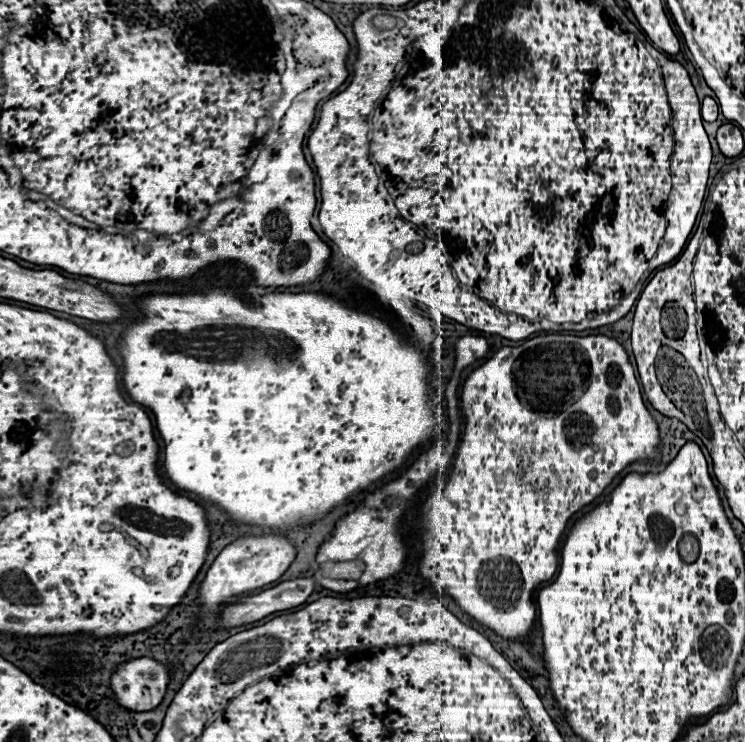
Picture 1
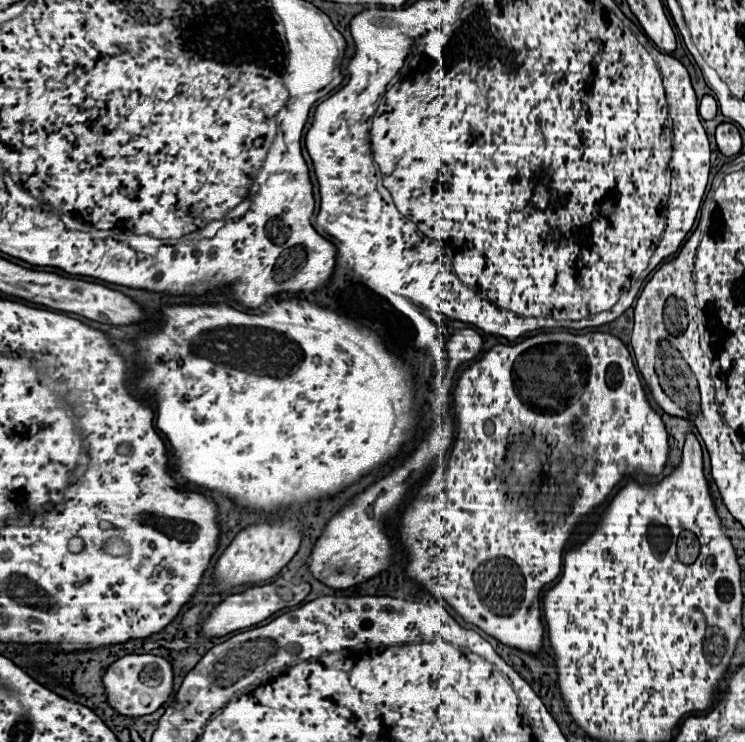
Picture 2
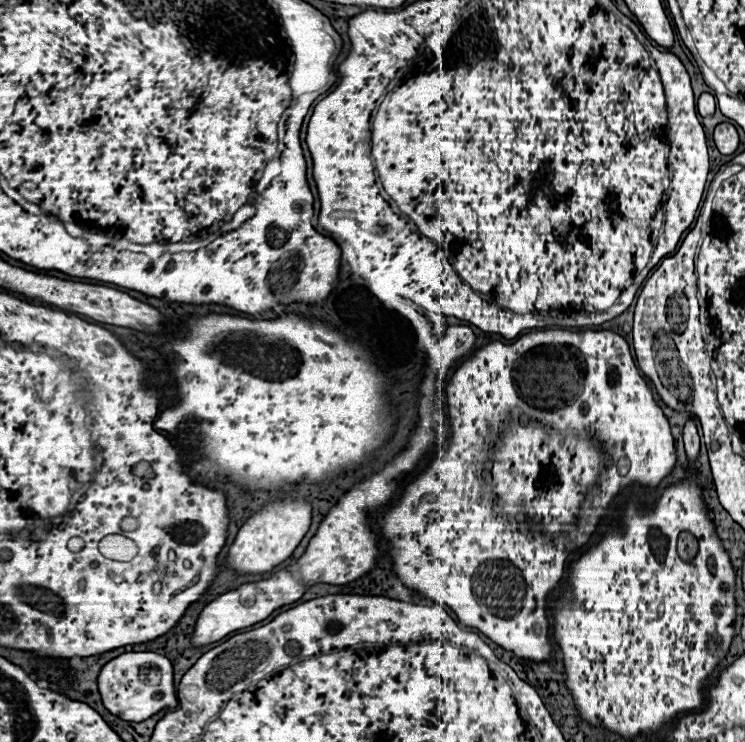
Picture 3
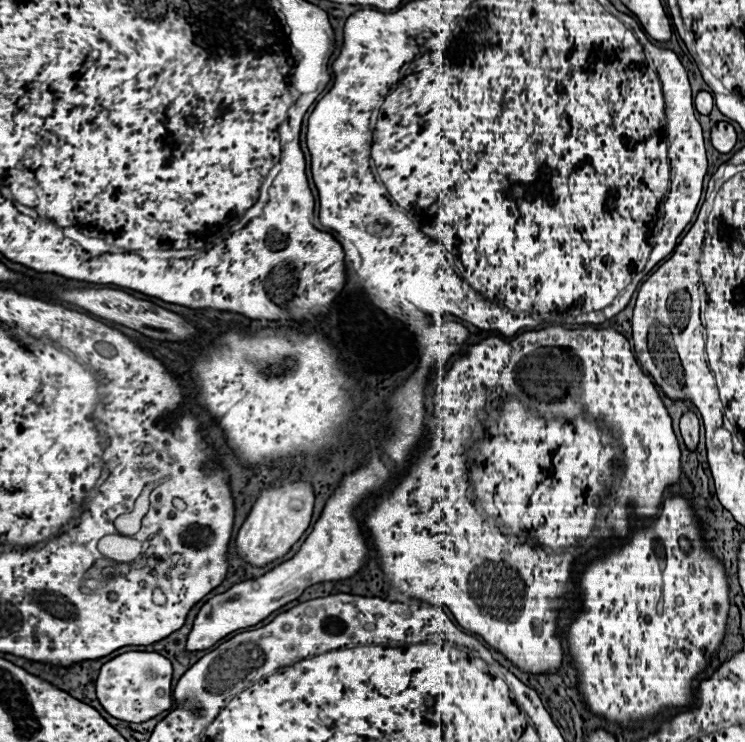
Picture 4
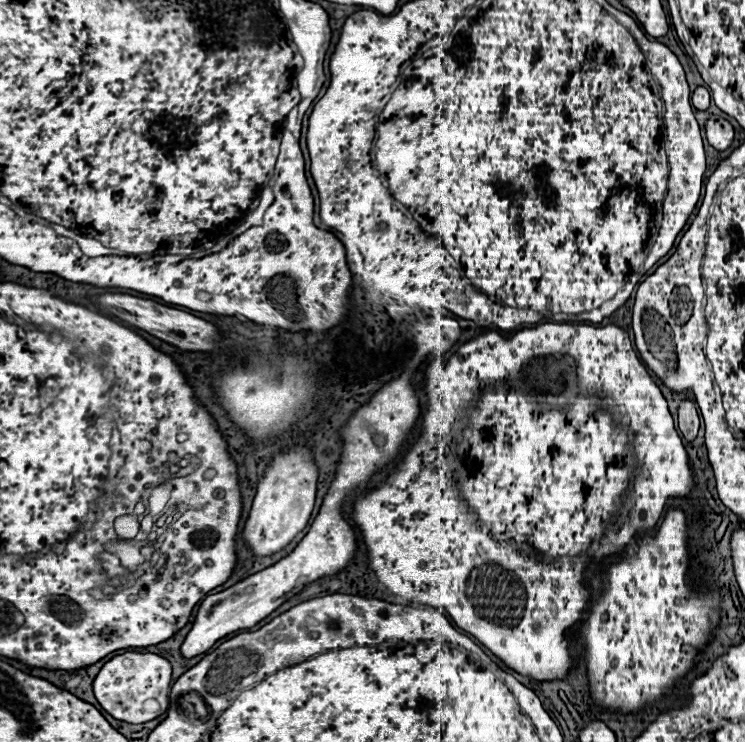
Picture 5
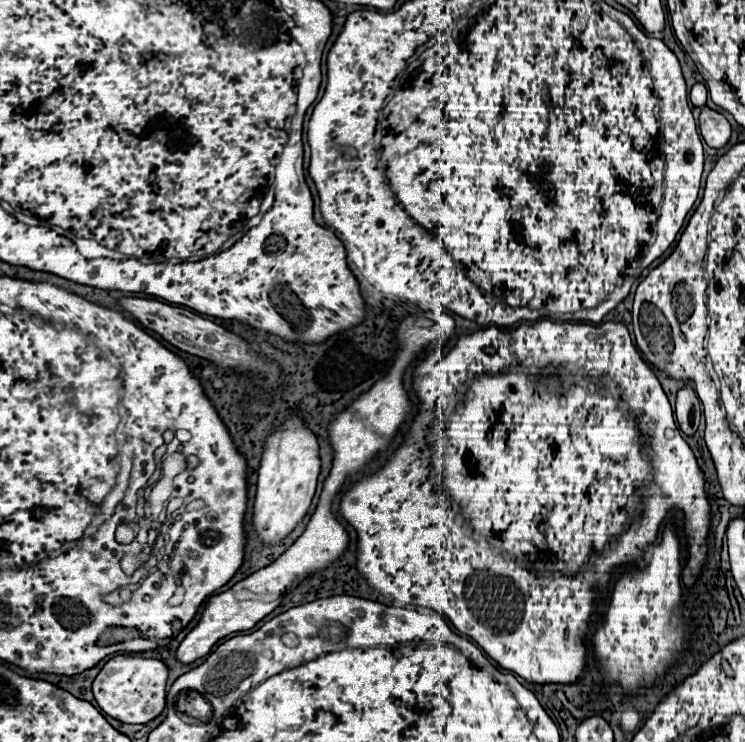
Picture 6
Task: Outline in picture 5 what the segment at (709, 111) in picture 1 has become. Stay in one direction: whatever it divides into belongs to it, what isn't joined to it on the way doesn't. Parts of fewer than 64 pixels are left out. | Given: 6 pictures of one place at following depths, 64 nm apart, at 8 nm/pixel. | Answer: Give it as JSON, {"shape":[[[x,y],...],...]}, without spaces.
{"shape":[[[696,88],[694,90],[694,94],[692,94],[692,104],[694,104],[694,108],[696,110],[708,110],[708,106],[710,106],[710,94],[708,94],[708,90],[706,88]]]}

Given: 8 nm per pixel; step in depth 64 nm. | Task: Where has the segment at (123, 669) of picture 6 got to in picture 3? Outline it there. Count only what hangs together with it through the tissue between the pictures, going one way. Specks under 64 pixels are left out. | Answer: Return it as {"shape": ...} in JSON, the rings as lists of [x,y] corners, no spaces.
{"shape":[[[126,652],[110,660],[98,676],[98,688],[104,706],[114,716],[130,722],[142,722],[162,708],[174,708],[178,704],[172,678],[172,662],[166,656],[154,652]]]}

